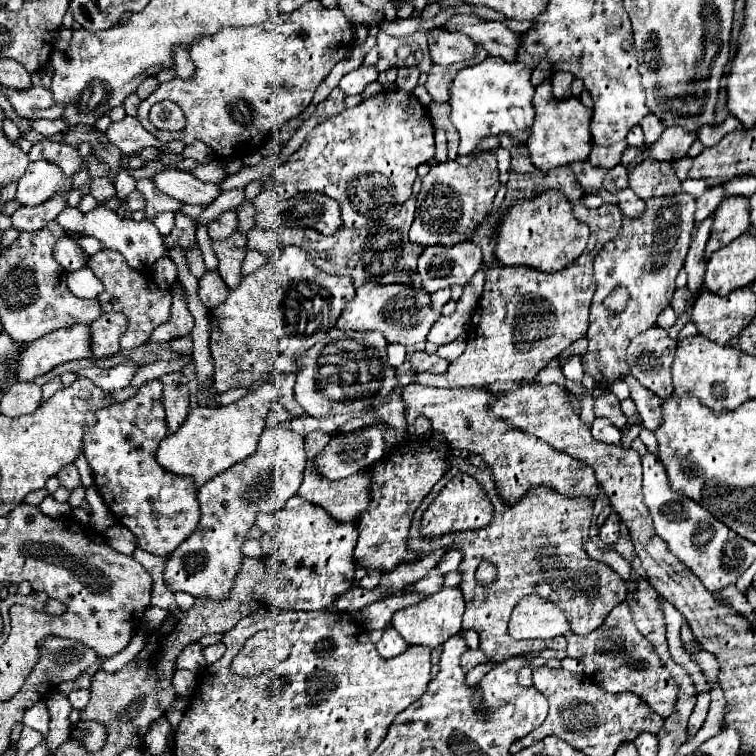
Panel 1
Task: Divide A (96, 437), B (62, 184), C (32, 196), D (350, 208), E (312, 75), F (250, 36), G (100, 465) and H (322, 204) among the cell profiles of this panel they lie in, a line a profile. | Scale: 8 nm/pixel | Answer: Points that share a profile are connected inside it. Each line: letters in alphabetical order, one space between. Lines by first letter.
A G
B C
D
E F
H

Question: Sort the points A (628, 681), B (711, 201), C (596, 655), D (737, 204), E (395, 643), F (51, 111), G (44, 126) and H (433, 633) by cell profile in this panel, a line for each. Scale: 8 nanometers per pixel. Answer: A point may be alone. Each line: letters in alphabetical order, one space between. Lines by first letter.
A C
B
D
E
F
G
H

